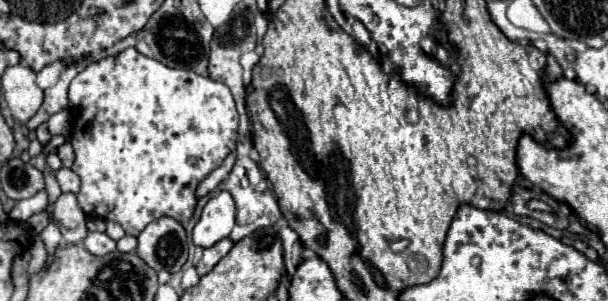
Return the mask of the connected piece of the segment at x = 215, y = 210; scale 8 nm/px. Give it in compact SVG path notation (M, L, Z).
M221 190L215 198L211 198L199 222L193 228L195 246L209 248L219 240L227 238L235 226L235 200L227 190Z

